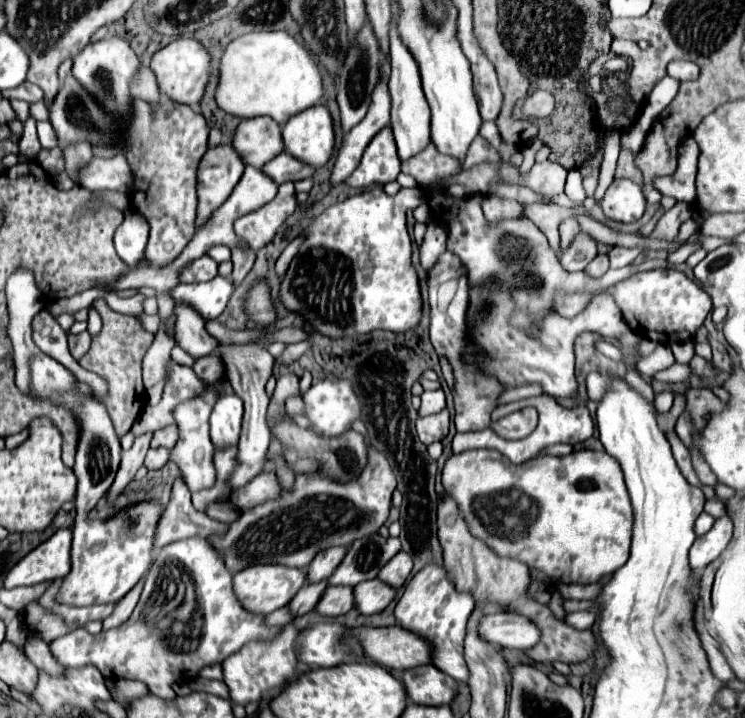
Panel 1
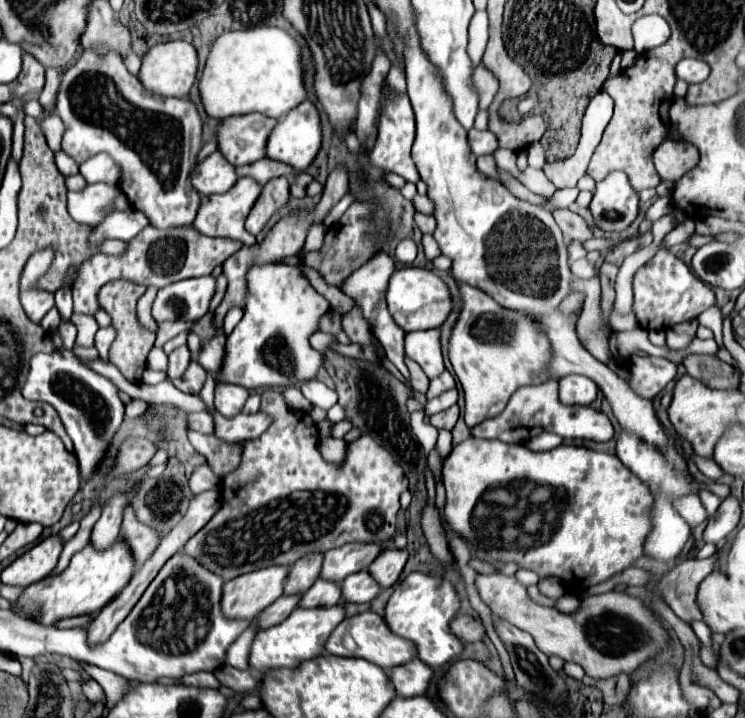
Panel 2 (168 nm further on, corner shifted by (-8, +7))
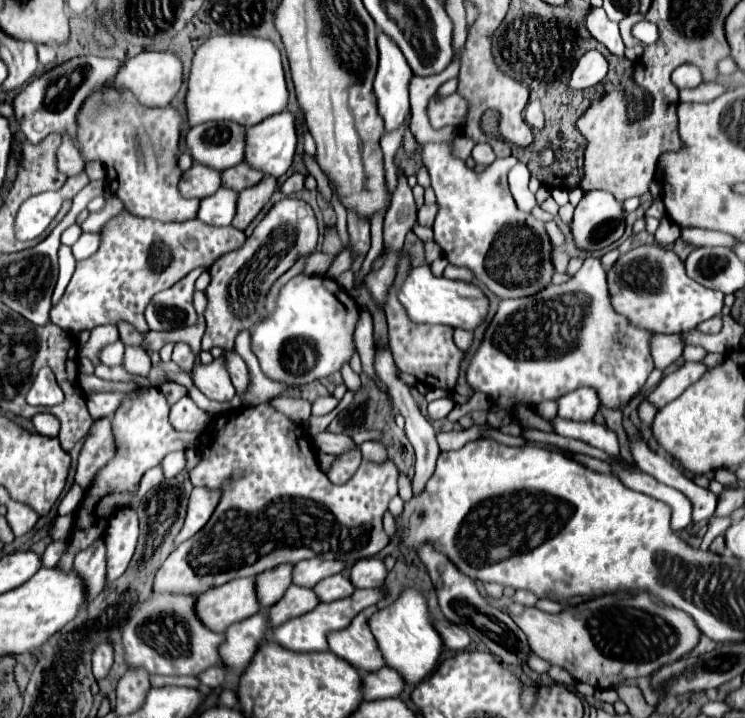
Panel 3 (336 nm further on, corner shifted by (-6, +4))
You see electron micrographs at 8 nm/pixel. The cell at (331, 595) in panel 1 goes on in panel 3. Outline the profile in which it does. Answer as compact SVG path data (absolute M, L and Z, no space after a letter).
M290 586L284 592L284 598L280 598L280 602L276 602L276 606L270 606L268 612L268 624L270 630L274 630L274 626L280 626L280 622L288 622L290 618L298 618L306 612L310 612L314 606L318 604L316 594L310 588L302 588L302 586Z

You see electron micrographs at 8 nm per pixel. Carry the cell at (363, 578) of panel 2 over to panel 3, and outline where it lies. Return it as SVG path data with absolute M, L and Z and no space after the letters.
M334 574L332 578L324 578L324 582L318 582L312 590L320 602L334 602L352 594L354 586L346 574Z

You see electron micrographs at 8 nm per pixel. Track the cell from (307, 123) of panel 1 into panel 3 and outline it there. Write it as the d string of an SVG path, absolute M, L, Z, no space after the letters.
M280 112L274 114L272 118L266 118L264 122L246 128L248 130L248 142L246 142L246 152L244 152L244 162L252 168L258 168L264 174L270 174L274 178L280 178L292 164L292 156L296 150L296 124L294 116L290 112Z

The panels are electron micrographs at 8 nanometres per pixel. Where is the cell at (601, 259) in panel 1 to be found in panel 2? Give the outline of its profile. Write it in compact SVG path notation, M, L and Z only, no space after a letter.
M580 259L580 261L572 263L570 269L572 269L572 273L574 273L576 277L588 277L588 275L594 277L594 271L596 271L596 267L594 267L588 259Z

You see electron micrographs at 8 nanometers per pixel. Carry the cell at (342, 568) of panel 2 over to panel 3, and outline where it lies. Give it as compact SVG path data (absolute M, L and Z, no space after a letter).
M310 558L304 562L296 562L292 566L292 584L312 588L322 578L338 574L344 570L344 562L330 562L320 558Z

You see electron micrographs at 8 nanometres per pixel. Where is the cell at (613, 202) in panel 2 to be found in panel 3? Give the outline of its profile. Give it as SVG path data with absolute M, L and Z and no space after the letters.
M606 190L586 192L574 210L570 222L572 238L578 250L602 250L624 234L624 210Z

